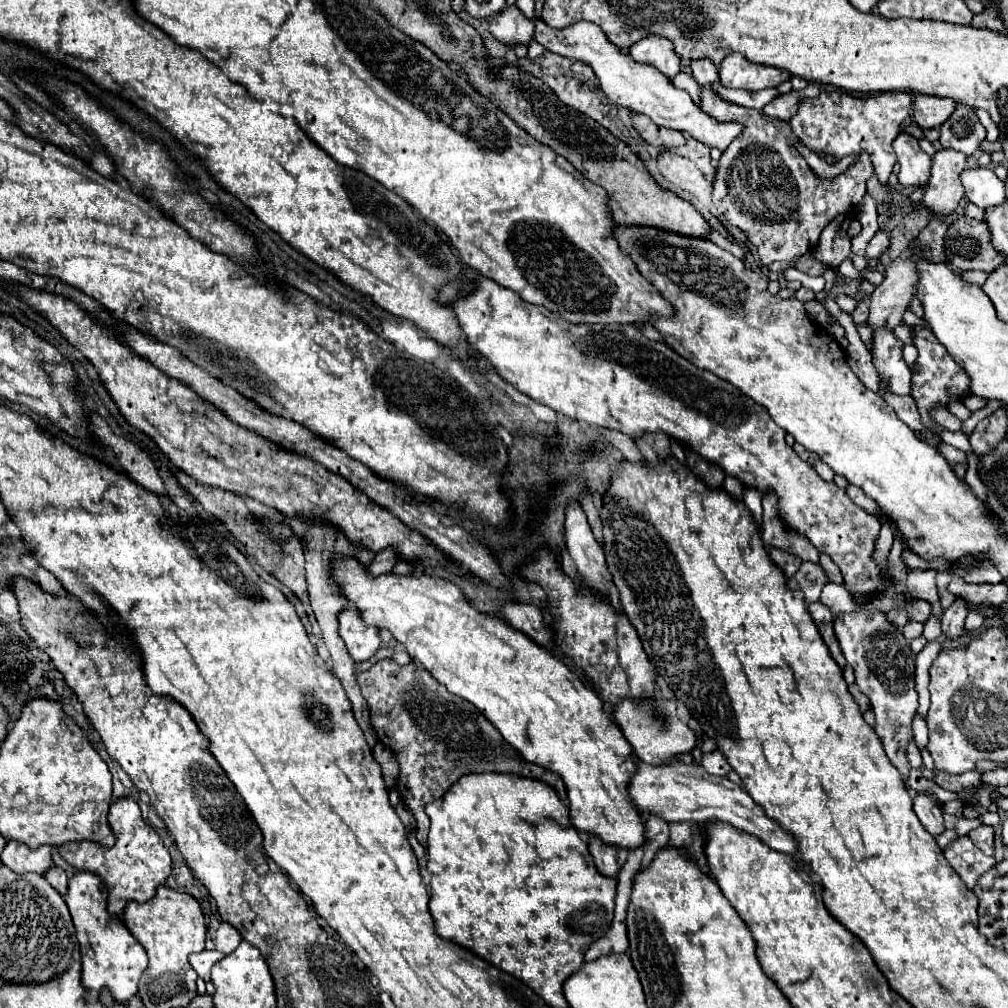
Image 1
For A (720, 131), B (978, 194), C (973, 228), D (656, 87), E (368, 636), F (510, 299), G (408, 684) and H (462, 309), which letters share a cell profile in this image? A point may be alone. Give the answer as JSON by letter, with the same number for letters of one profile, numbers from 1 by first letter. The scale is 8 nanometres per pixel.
{"A":1,"B":2,"C":3,"D":1,"E":4,"F":5,"G":6,"H":5}

